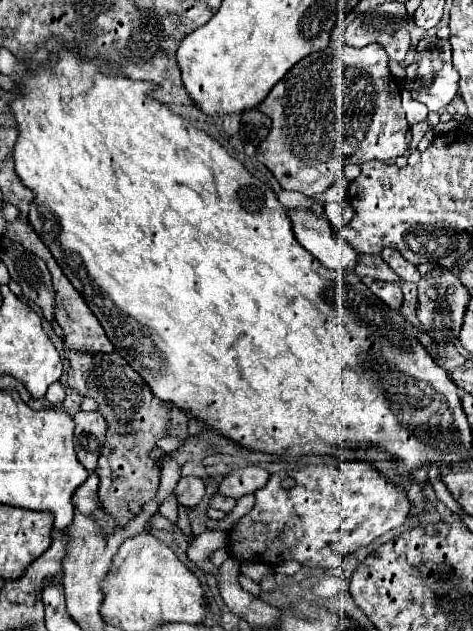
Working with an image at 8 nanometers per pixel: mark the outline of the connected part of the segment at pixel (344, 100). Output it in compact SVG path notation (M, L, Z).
M328 45L320 53L312 53L296 63L284 79L280 79L268 97L258 105L272 119L270 137L256 149L256 159L276 177L286 191L300 191L314 197L326 191L340 175L346 163L362 165L366 161L390 161L406 151L408 121L400 107L400 89L390 75L388 55L380 45L352 49L348 45Z

